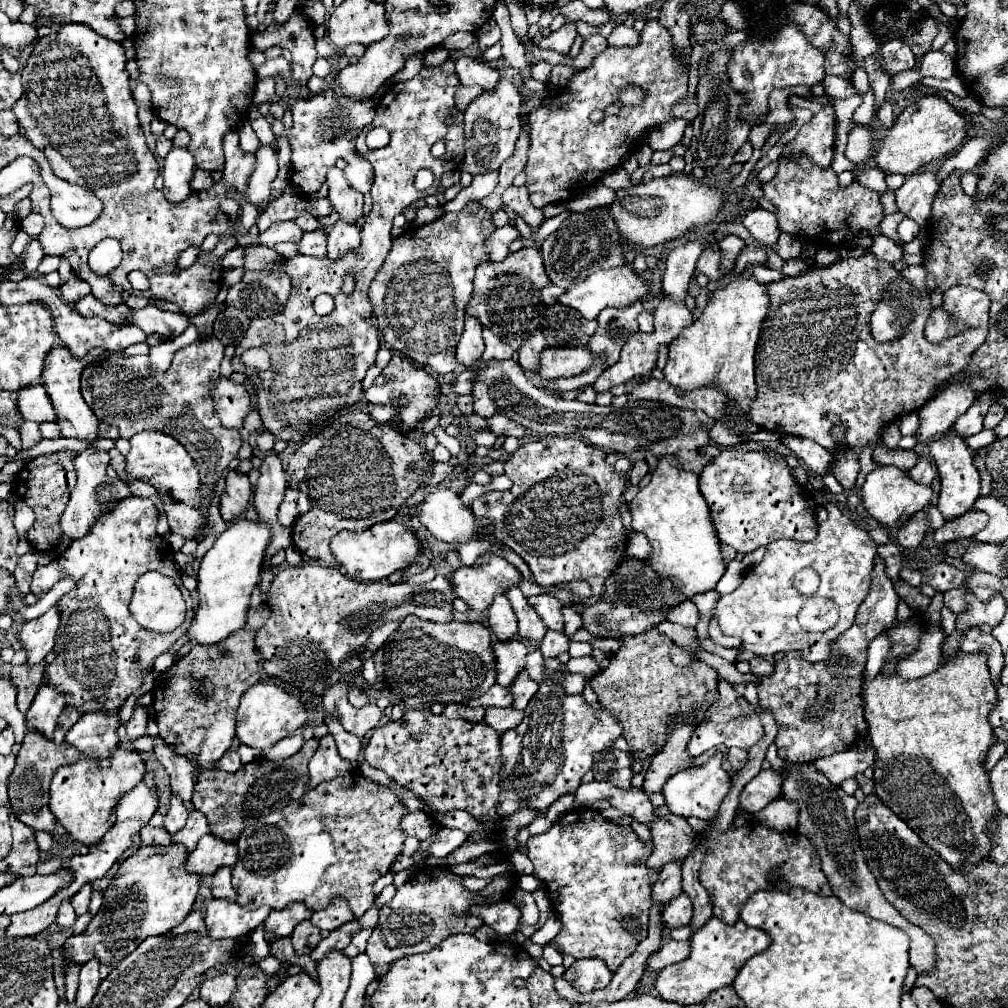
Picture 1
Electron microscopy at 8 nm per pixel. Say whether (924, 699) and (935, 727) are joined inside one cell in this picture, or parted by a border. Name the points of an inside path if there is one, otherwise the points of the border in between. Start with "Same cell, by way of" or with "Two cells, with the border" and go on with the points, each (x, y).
Same cell, by way of (922, 715)

